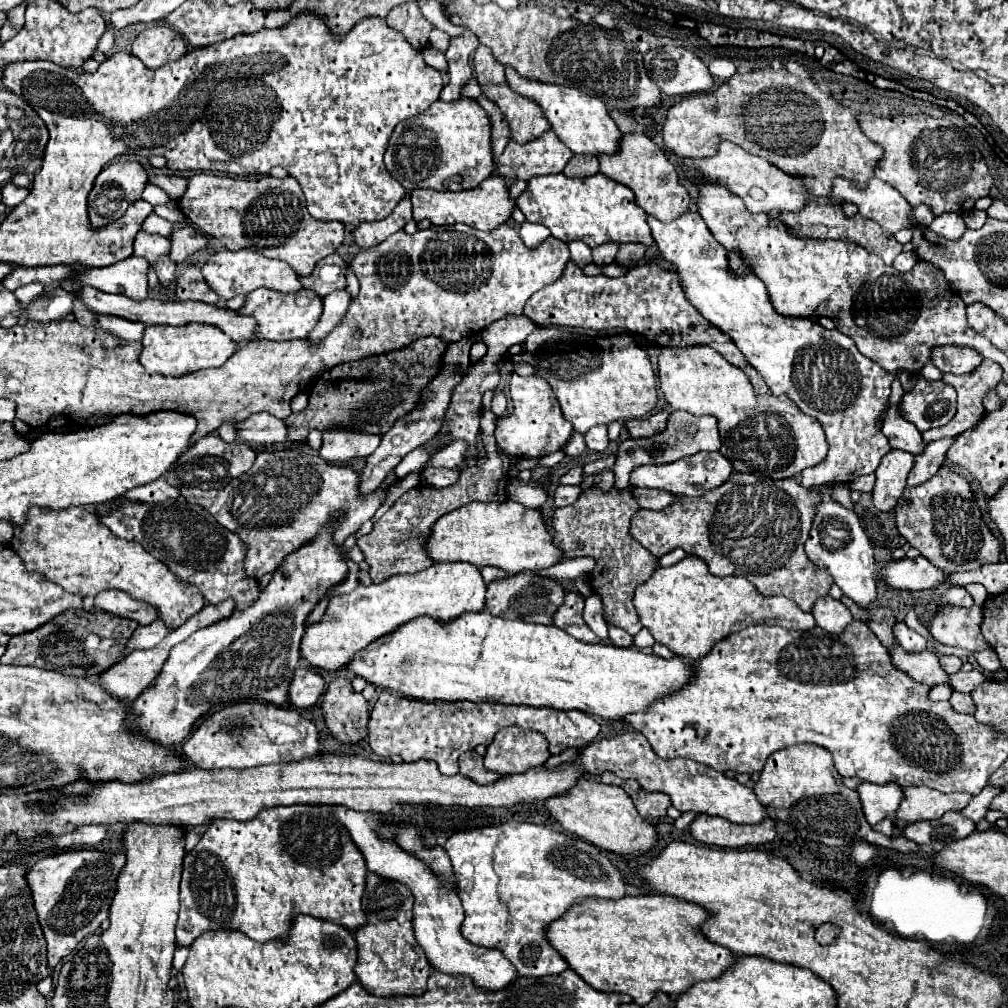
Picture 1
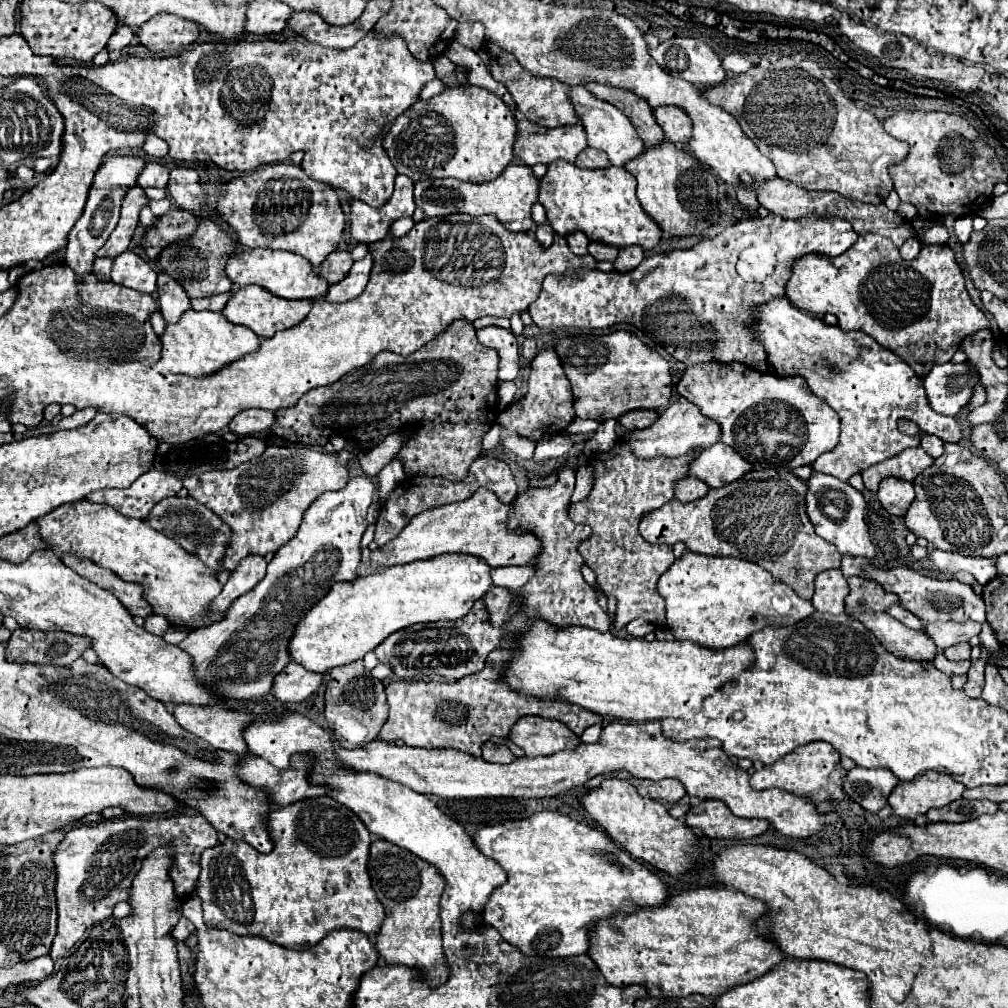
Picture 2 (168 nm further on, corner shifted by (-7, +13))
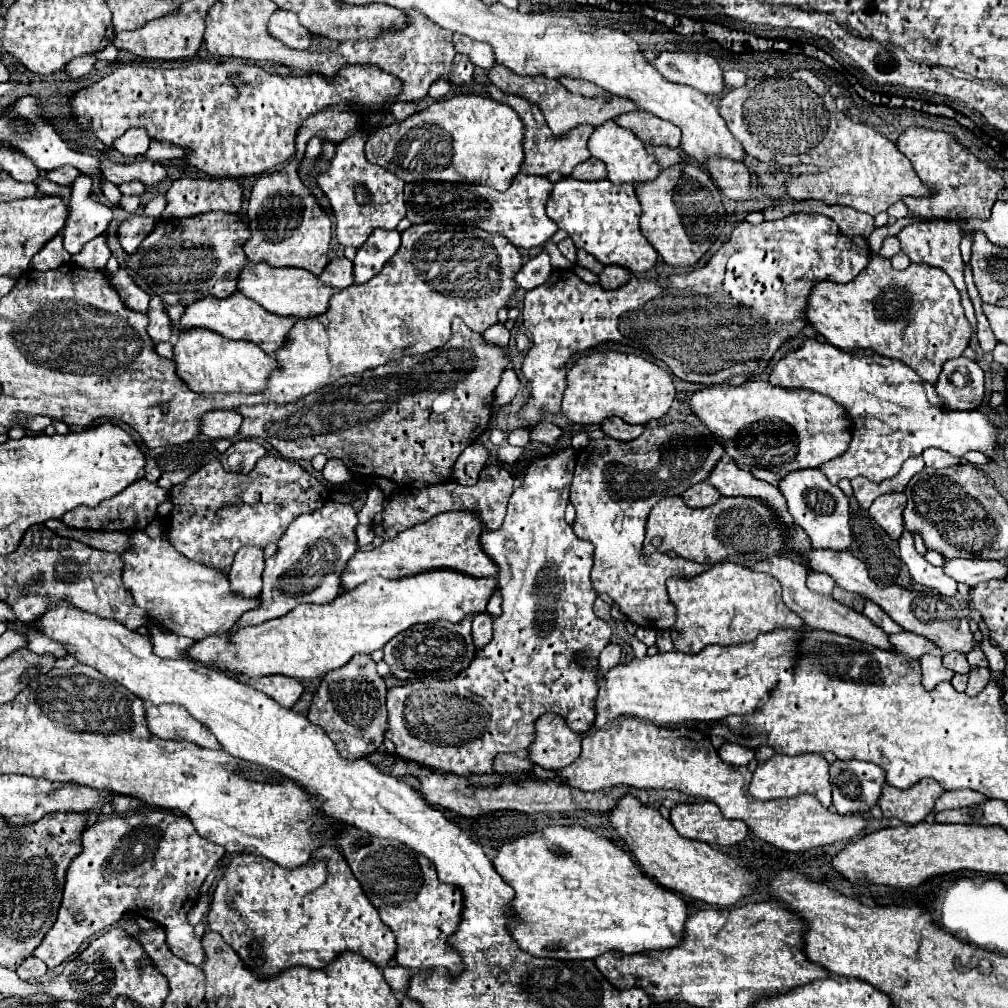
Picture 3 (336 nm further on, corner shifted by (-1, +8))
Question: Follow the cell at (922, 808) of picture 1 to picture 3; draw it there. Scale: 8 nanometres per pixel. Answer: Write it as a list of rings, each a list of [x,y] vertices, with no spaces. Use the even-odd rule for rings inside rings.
[[[924,778],[908,790],[884,786],[878,806],[882,808],[884,818],[898,818],[904,824],[918,824],[934,810],[934,802],[942,796],[942,792],[944,788],[940,788],[940,784],[932,778]]]

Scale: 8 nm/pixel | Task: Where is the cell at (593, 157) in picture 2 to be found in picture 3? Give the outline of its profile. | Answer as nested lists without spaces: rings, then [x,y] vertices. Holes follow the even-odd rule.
[[[588,158],[586,162],[582,162],[574,168],[572,176],[576,180],[602,180],[602,178],[606,178],[606,168],[604,168],[602,160]]]

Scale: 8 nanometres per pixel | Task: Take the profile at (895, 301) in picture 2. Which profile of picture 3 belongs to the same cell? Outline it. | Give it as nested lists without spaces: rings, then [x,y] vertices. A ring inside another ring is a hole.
[[[870,252],[868,268],[846,284],[832,280],[816,282],[810,290],[804,316],[836,348],[870,348],[886,358],[904,362],[930,384],[938,380],[946,360],[962,356],[972,332],[960,304],[960,294],[942,268],[910,264],[906,270],[894,270],[890,258],[878,252]],[[920,276],[928,278],[928,282],[916,282]]]

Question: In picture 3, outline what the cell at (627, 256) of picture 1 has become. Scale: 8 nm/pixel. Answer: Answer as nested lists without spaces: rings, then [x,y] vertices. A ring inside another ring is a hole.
[[[612,264],[612,266],[606,266],[604,268],[604,272],[600,274],[600,286],[602,288],[620,288],[620,286],[624,286],[628,280],[630,280],[630,276],[632,276],[632,272],[628,270],[628,268],[622,268],[622,266],[618,266],[618,264]]]

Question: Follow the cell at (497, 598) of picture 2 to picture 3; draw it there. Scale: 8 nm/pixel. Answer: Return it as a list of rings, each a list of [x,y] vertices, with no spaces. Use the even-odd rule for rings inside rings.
[[[478,612],[472,624],[472,636],[476,648],[484,648],[492,638],[492,616],[488,612]]]

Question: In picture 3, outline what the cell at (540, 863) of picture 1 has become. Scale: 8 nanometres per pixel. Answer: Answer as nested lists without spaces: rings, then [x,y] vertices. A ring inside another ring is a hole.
[[[546,826],[544,830],[540,832],[532,832],[532,834],[526,834],[526,836],[520,836],[512,842],[506,842],[502,846],[496,848],[496,858],[492,860],[496,872],[508,880],[508,884],[512,884],[516,896],[510,904],[512,908],[512,914],[516,916],[516,920],[510,920],[508,922],[508,932],[510,936],[516,940],[516,944],[520,948],[524,948],[524,952],[528,952],[530,956],[536,956],[536,958],[558,958],[558,960],[592,960],[608,950],[620,950],[620,952],[626,952],[626,954],[634,954],[634,952],[644,952],[644,950],[662,950],[662,948],[672,948],[680,942],[682,938],[682,928],[684,928],[684,920],[686,920],[686,904],[684,900],[674,894],[672,890],[660,886],[658,882],[654,882],[652,878],[648,878],[640,866],[622,850],[618,848],[614,842],[610,842],[608,838],[602,838],[598,834],[594,834],[592,830],[588,828],[580,828],[580,826]]]

